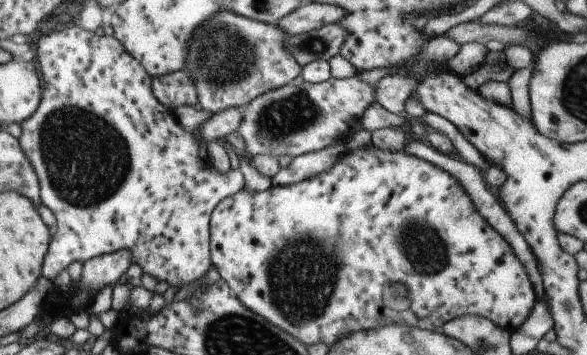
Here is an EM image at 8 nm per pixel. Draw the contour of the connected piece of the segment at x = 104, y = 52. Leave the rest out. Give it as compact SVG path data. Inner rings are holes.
M66 24L54 28L52 31L37 34L36 39L33 40L36 44L36 59L38 59L40 77L44 81L44 87L42 87L36 111L19 124L20 137L17 141L20 150L26 155L34 169L34 174L38 177L41 204L48 208L56 219L56 227L50 231L51 239L41 266L41 276L52 282L58 277L58 273L66 270L67 265L72 261L84 262L100 255L108 255L108 253L126 249L130 253L130 257L128 257L130 263L136 263L140 267L140 273L153 277L156 283L164 281L168 287L176 287L176 291L203 278L212 267L209 237L210 215L222 199L243 189L242 173L238 169L230 169L221 174L209 163L208 158L201 159L199 157L200 147L198 147L195 135L180 127L172 109L164 107L162 103L158 103L154 99L152 78L144 72L142 65L139 65L138 61L135 61L113 36L98 36L94 32L82 31L74 25Z

